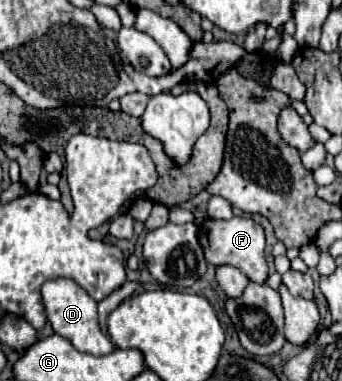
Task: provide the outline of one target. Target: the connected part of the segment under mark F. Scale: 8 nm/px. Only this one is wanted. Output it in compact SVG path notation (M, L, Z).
M233 217L229 221L205 219L199 227L199 243L205 251L205 261L211 265L233 265L255 283L265 283L269 267L265 261L265 233L259 223L247 217Z

